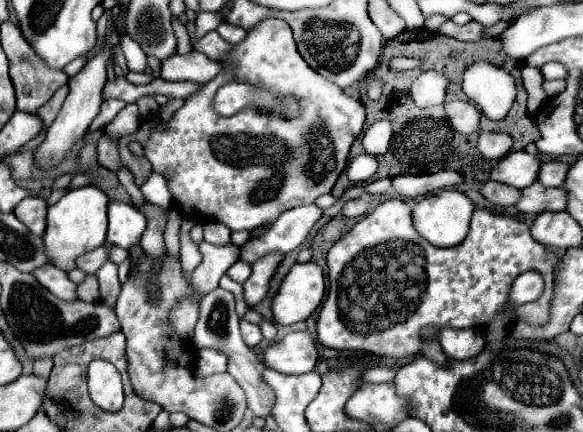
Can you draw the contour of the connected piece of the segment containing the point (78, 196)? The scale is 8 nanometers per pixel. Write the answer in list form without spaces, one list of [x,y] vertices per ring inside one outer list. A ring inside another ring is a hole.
[[[86,185],[68,191],[58,203],[48,207],[48,227],[42,235],[44,241],[44,253],[50,257],[50,263],[64,273],[70,273],[76,269],[76,259],[92,249],[96,245],[102,245],[106,241],[106,203],[108,195],[96,187],[96,185]]]

